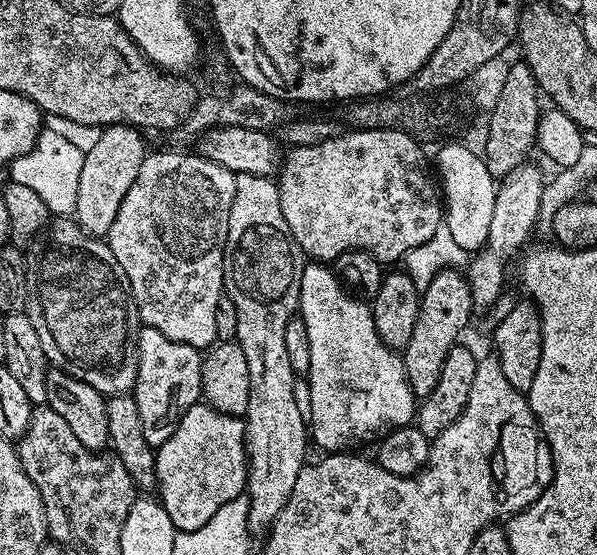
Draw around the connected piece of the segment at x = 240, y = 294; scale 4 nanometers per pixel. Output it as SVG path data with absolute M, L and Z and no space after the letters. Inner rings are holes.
M244 173L235 174L234 184L236 193L232 209L228 213L226 251L222 254L222 286L232 305L236 305L236 342L240 349L244 349L244 357L248 357L250 396L244 416L248 464L245 494L249 498L250 508L246 524L251 536L258 537L265 536L270 531L284 505L288 505L288 497L292 497L292 489L296 489L296 477L300 477L308 459L308 422L300 415L299 406L296 405L296 376L292 364L288 361L288 349L284 349L284 331L288 329L288 321L295 318L298 311L304 256L296 237L292 237L292 229L288 229L288 221L284 221L284 209L280 209L277 182L264 175Z

